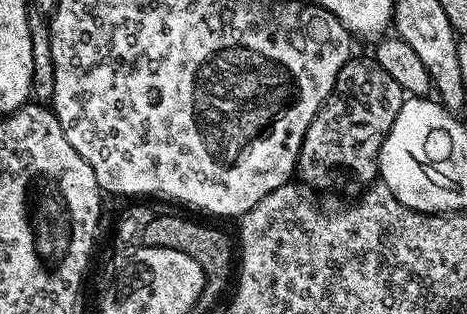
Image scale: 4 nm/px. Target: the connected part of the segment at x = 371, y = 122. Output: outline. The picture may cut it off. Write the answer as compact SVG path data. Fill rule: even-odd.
M350 59L338 71L338 79L330 91L328 98L322 103L322 107L314 115L310 127L304 136L304 142L300 148L298 162L298 177L303 184L311 185L313 190L320 189L348 189L351 185L367 187L377 180L380 148L390 131L394 127L394 119L398 119L398 111L404 105L406 94L375 60L356 61Z

